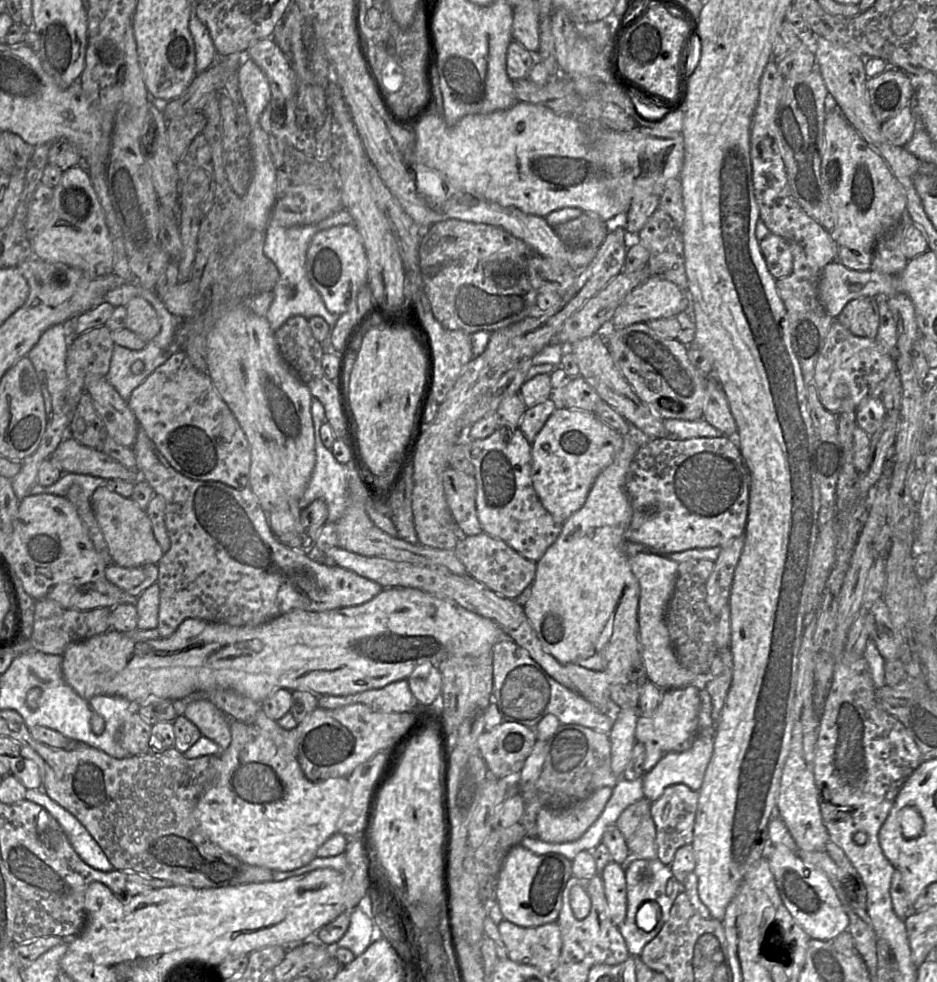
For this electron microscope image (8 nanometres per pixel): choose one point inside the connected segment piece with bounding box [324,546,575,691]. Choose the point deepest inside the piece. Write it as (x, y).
(464, 590)

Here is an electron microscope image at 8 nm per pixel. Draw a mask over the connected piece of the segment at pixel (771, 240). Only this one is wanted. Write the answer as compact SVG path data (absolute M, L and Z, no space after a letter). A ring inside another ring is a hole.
M770 233L760 241L760 249L774 278L780 279L792 273L793 253L786 239Z

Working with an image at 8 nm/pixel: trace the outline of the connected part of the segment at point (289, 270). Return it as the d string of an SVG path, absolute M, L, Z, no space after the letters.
M343 208L332 216L311 225L281 227L269 224L266 230L263 253L279 271L279 279L273 289L273 300L265 315L273 330L277 330L292 316L303 316L307 319L320 316L331 327L335 326L339 315L334 315L326 308L322 297L311 285L306 271L306 254L313 237L322 230L339 226L354 225L352 215Z

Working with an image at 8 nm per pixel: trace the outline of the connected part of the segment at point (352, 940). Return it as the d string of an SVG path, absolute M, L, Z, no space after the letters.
M358 905L350 912L350 925L344 936L334 944L326 945L330 956L340 947L349 949L355 956L361 955L377 935L375 924Z

